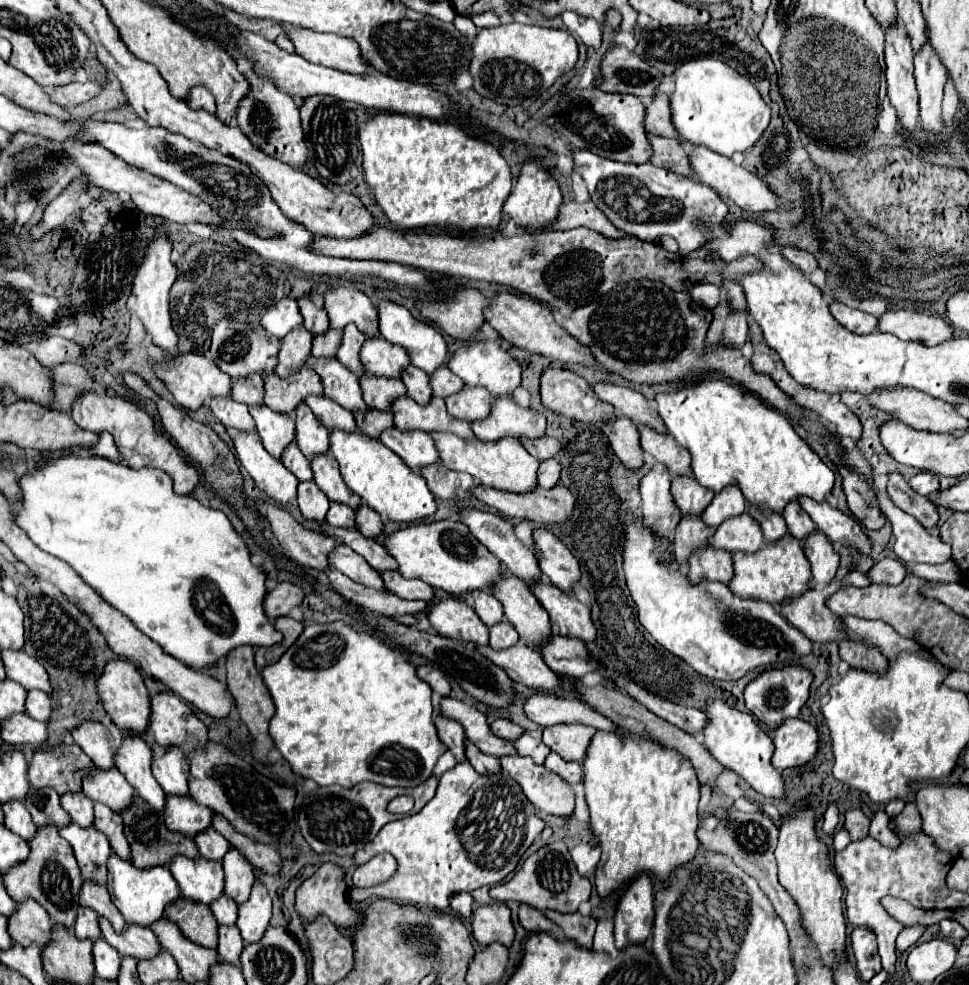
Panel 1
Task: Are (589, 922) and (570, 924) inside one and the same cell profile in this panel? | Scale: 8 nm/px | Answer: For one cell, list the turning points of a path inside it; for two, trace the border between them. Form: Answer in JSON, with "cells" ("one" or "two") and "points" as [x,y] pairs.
{"cells":"one","points":[[579,921]]}

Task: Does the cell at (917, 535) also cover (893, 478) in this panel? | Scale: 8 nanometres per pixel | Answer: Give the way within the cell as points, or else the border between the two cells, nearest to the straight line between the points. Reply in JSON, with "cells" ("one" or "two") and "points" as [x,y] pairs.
{"cells":"two","points":[[886,491],[896,507],[899,507],[904,513],[912,515],[916,521],[920,522],[922,527],[930,531]]}

